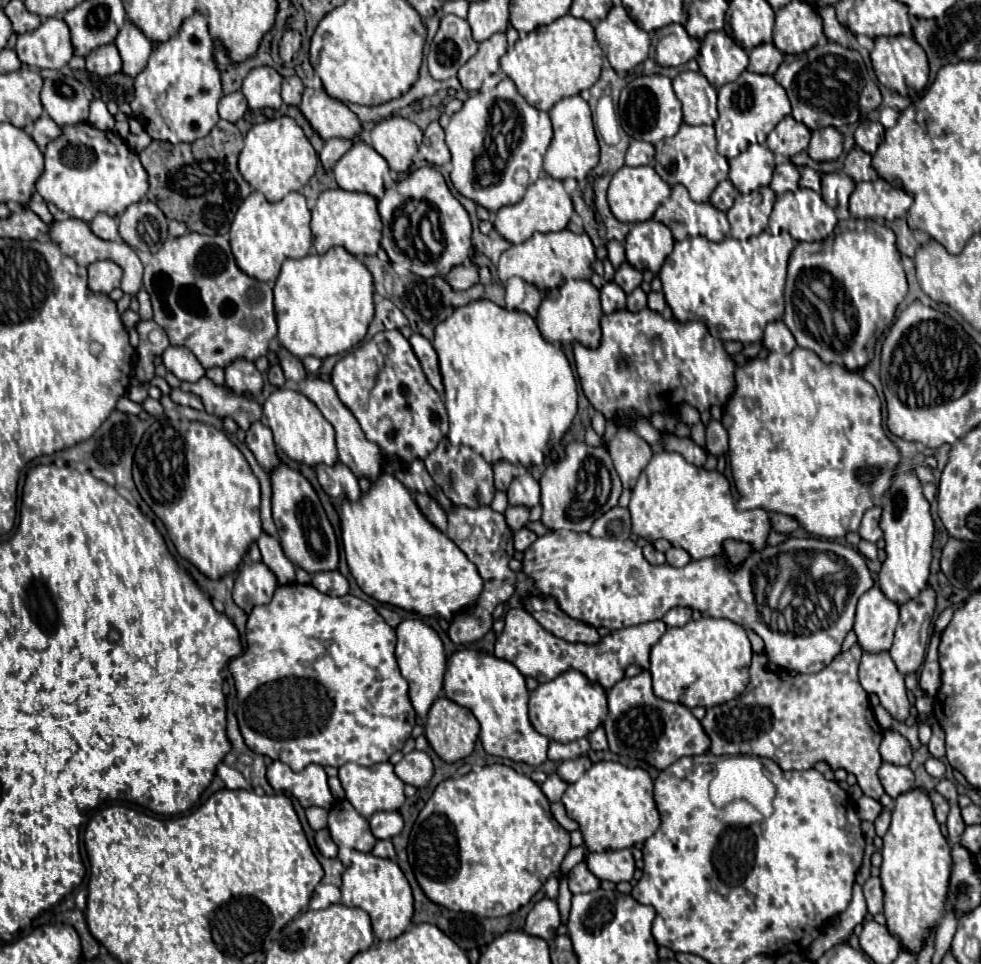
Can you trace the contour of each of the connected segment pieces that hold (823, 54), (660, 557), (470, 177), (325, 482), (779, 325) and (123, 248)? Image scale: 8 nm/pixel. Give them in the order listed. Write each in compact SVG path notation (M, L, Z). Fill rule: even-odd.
M835 42L817 44L809 52L799 56L785 56L783 64L775 72L775 80L785 88L791 102L791 116L805 124L809 130L823 126L841 128L859 120L859 94L863 88L863 76L867 68L857 50L845 48Z
M647 544L647 546L643 548L643 556L645 556L645 560L647 560L649 564L665 564L665 554L657 552L651 544Z
M503 78L493 90L473 94L463 104L463 108L451 116L449 126L445 128L445 142L451 150L453 164L451 182L461 196L491 212L497 212L503 206L517 204L525 196L527 186L515 182L515 172L519 168L527 168L529 184L533 184L543 170L543 156L551 138L553 128L549 114L529 106L515 90L515 84L509 78ZM487 134L499 136L499 154L495 154L493 158L487 156L487 168L477 168L477 162L483 158L485 152Z
M335 464L335 466L317 466L317 478L321 488L331 496L333 504L341 504L343 500L357 502L361 496L357 476L345 466L345 464Z
M777 320L777 322L771 322L771 324L765 328L763 346L765 346L769 352L777 352L777 354L787 356L787 354L797 346L797 342L795 342L793 334L789 332L789 328L783 324L783 320Z
M67 218L67 220L57 220L51 224L51 232L49 232L49 238L53 242L59 244L61 252L71 256L79 266L89 266L97 260L111 260L115 264L119 264L123 268L123 277L121 280L121 290L129 296L137 296L137 292L143 288L143 264L137 256L137 252L125 244L125 242L107 242L107 240L99 240L87 222L83 220L75 220L75 218Z

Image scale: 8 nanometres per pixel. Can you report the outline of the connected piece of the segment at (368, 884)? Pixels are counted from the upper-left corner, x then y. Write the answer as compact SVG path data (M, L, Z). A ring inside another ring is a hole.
M353 852L353 864L343 872L341 902L345 906L357 906L371 916L373 934L379 940L393 940L401 936L411 924L413 894L401 868L387 858L377 858L365 852Z

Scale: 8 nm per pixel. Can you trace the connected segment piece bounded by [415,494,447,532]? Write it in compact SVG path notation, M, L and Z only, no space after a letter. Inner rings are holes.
M415 494L415 502L421 510L421 514L441 532L447 532L447 514L443 512L443 508L437 504L435 498L431 498L429 494Z

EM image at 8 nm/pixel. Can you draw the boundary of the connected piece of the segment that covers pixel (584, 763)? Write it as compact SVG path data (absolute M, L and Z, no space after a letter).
M581 756L581 758L575 758L575 760L567 760L567 762L561 762L559 768L557 768L557 774L563 782L567 784L573 784L575 780L579 780L579 776L589 768L589 760L587 756Z

